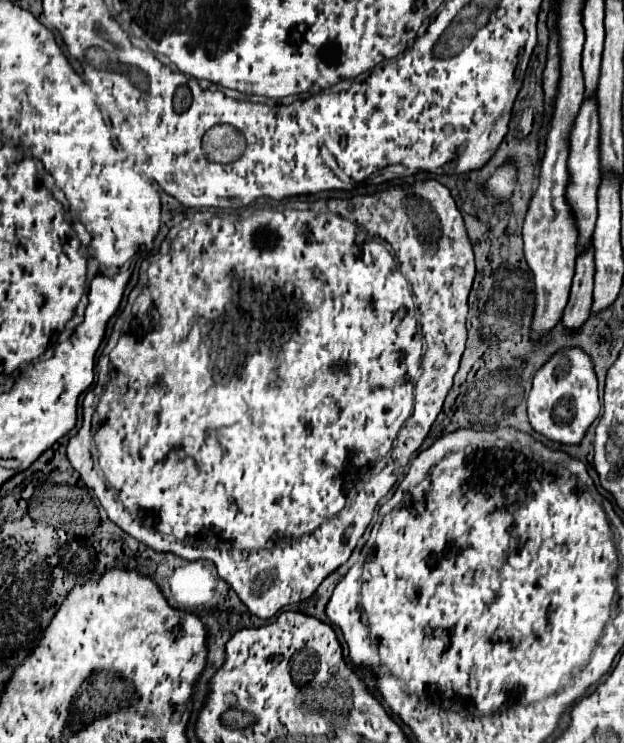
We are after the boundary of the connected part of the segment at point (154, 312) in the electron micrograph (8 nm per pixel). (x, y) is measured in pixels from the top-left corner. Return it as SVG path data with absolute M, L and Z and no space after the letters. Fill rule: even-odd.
M426 178L412 184L388 186L378 194L364 195L364 198L355 196L354 199L358 200L330 198L326 206L328 210L318 212L290 208L256 210L246 218L214 216L180 230L172 240L168 254L160 256L156 262L158 266L148 272L150 282L146 292L152 298L152 306L142 320L136 318L136 322L130 324L110 352L112 378L106 382L96 404L96 418L92 418L94 404L84 404L84 424L66 446L66 456L72 468L80 474L80 480L94 490L108 518L116 522L116 526L152 550L172 552L184 560L212 560L218 576L234 588L238 598L258 618L272 618L284 606L306 600L330 572L348 560L358 538L370 524L376 504L390 492L396 478L410 462L410 456L428 436L432 422L442 410L464 352L468 297L474 280L474 254L462 214L448 188ZM344 222L356 226L356 230L352 230L352 242L344 242L344 238L348 238L348 234L344 234ZM360 226L364 226L368 234L382 236L392 246L396 258L392 258L392 252L382 242L368 238ZM234 278L242 278L238 286L234 284Z

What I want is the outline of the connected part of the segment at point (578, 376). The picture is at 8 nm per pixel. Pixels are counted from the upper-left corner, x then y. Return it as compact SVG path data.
M574 346L552 354L550 360L534 374L532 390L528 394L528 418L532 428L550 440L578 444L598 414L598 380L592 356Z

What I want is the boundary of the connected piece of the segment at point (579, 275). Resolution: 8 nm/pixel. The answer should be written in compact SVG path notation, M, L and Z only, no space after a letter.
M590 244L586 250L582 250L576 258L576 270L572 280L572 290L568 304L564 308L564 326L570 330L576 330L584 324L588 318L590 306L592 306L592 290L594 290L594 246Z

